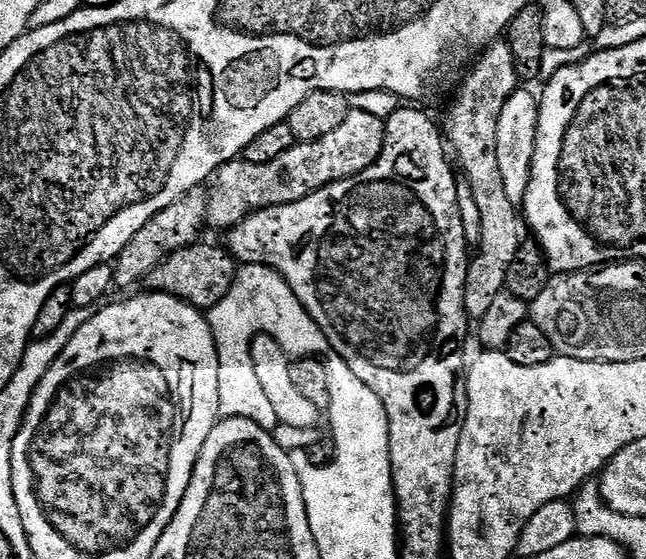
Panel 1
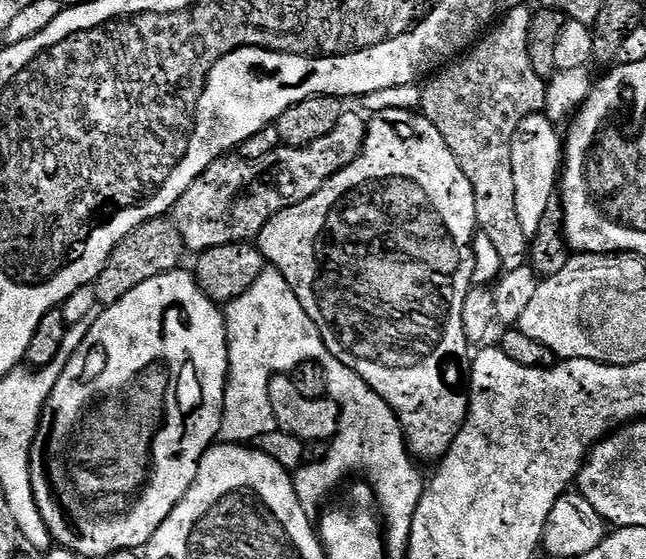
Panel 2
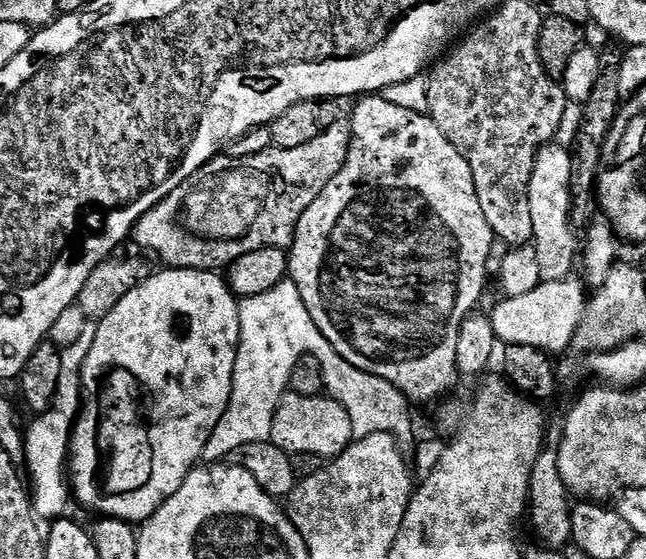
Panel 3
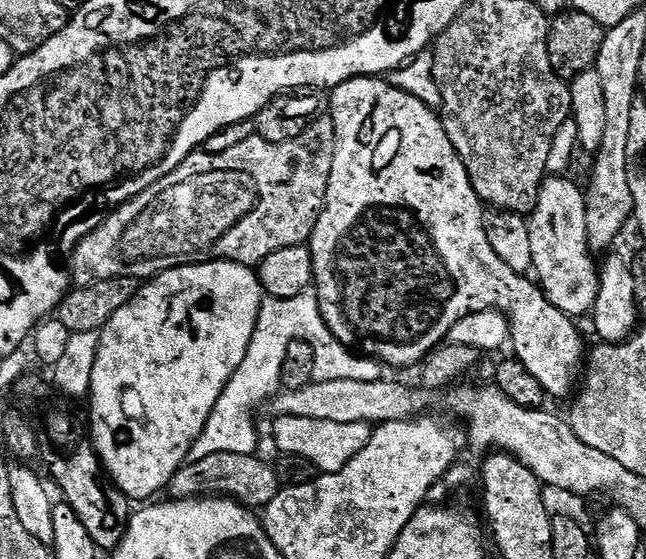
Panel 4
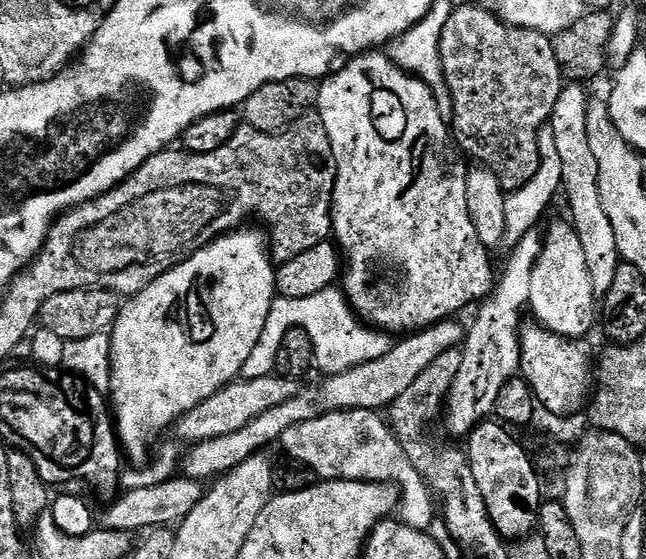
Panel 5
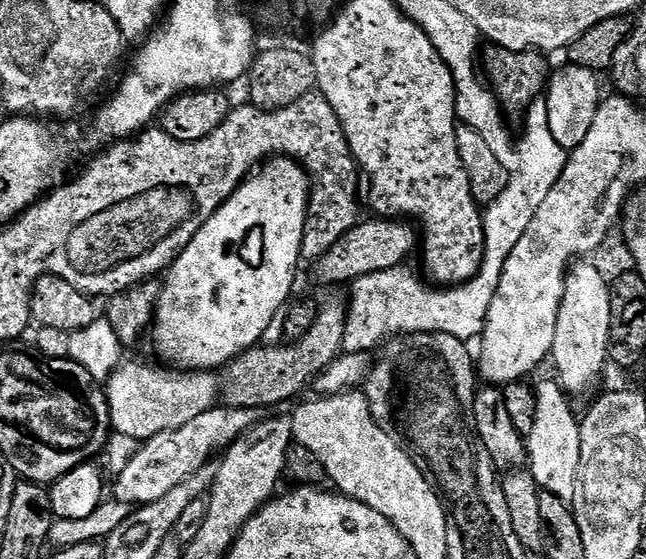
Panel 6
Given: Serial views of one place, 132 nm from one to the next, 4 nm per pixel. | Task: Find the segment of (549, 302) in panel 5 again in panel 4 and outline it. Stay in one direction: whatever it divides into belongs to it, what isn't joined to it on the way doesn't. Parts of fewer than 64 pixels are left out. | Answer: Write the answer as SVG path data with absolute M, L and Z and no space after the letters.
M549 175L539 190L538 202L528 218L532 265L548 301L568 316L591 313L600 289L599 267L589 248L586 230L586 195L568 176Z

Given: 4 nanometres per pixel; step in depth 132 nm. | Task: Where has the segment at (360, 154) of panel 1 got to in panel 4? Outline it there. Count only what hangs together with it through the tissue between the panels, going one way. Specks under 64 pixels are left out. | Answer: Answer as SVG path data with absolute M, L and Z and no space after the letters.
M324 114L313 120L311 126L298 138L290 142L266 142L262 137L254 135L246 138L246 142L226 150L222 154L210 154L203 150L197 150L186 158L166 178L162 178L153 188L147 188L142 194L138 194L133 200L121 204L119 208L107 213L101 219L100 225L88 236L83 236L76 245L75 252L70 257L70 268L73 273L81 276L81 281L95 282L97 280L109 280L125 276L141 282L149 278L159 276L161 272L169 272L171 268L181 268L187 264L205 264L211 260L233 260L239 264L259 266L267 256L274 254L274 250L282 250L286 246L307 245L312 238L312 231L322 214L328 193L330 182L330 170L334 166L334 146L336 145L336 127L331 115Z

